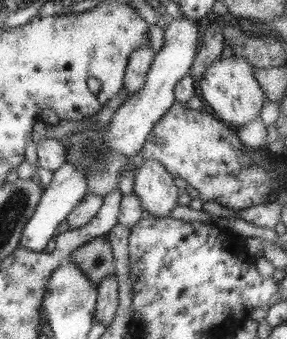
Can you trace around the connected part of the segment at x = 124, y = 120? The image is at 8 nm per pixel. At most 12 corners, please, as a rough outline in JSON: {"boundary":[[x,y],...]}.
{"boundary":[[170,19],[145,86],[116,110],[103,140],[141,153],[177,100],[201,38],[199,22]]}

